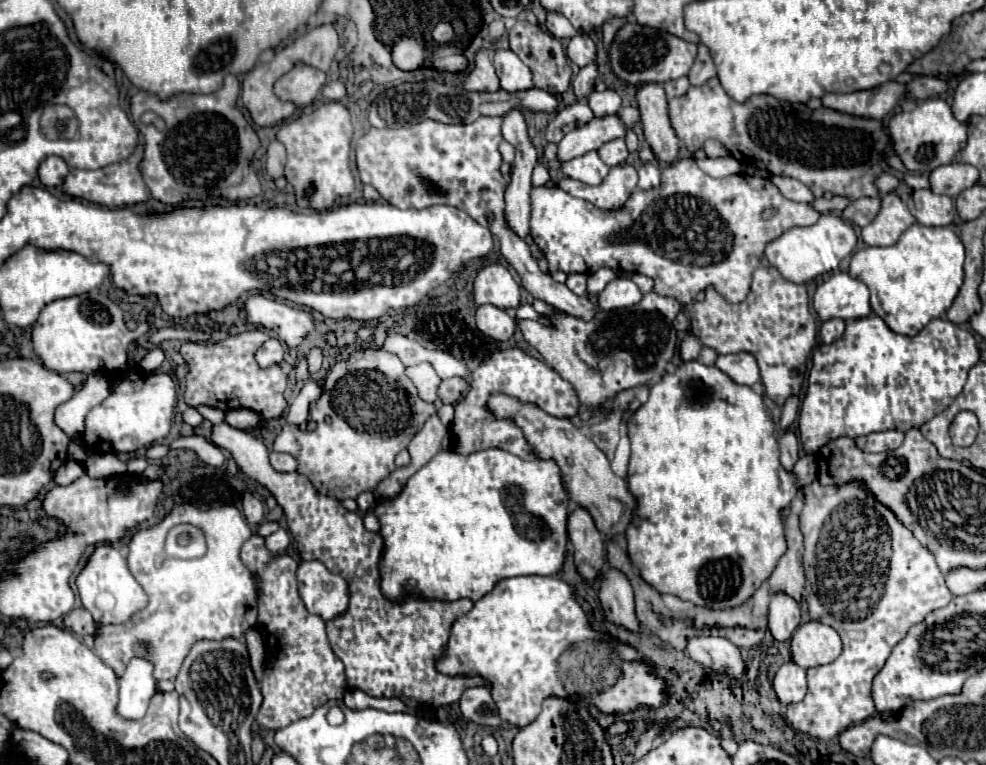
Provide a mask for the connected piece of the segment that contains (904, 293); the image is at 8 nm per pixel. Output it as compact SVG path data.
M912 224L894 246L888 248L874 248L866 246L858 250L850 260L850 274L852 278L862 280L870 288L870 304L876 316L880 316L890 330L896 334L916 336L930 320L944 318L946 310L952 306L962 280L964 280L964 246L960 238L946 226L922 226Z

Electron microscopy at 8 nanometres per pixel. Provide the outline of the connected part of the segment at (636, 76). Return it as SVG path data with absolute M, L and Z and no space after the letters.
M626 22L618 28L610 48L608 48L608 64L612 68L612 74L626 82L628 86L642 86L648 82L664 84L668 80L676 80L680 76L686 76L694 58L696 58L696 44L686 42L682 38L676 38L674 34L640 26L638 22Z

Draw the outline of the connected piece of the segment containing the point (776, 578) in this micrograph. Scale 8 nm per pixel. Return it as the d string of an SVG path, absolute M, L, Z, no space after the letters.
M790 508L782 510L782 520L786 528L786 542L788 550L778 560L772 576L768 578L770 592L786 592L792 598L800 600L804 590L804 568L802 568L802 532L800 532L800 520L796 514L792 514Z

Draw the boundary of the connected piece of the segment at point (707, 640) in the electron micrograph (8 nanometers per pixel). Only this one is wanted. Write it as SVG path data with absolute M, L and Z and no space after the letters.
M700 636L688 638L686 654L706 668L714 668L732 678L740 678L744 674L744 660L740 650L726 638L720 636Z

